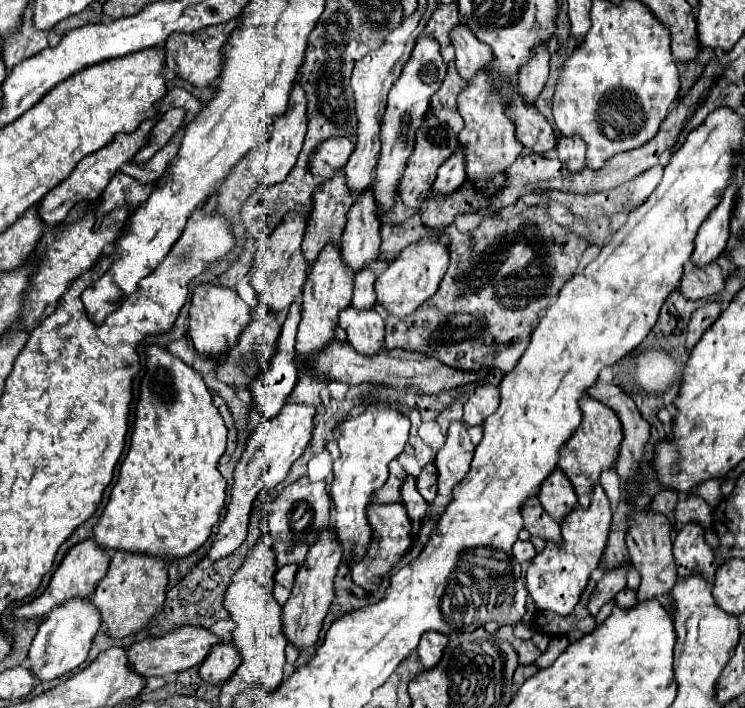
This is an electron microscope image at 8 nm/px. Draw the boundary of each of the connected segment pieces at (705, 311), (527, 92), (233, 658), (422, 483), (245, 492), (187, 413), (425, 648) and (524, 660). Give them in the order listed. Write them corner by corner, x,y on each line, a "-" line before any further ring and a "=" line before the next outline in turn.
706,303
704,307
694,311
690,325
688,325
688,337
686,337
688,351
692,351
696,343
702,339
702,335
716,323
716,319
720,317
720,311
722,311
720,303
=
542,43
542,45
536,45
534,55
520,69
520,75
518,75
520,95
524,95
524,99
528,103
536,101
538,93
542,91
542,87
548,79
548,61
550,61
548,49
546,49
546,43
=
232,641
218,643
212,647
210,655
200,665
200,677
216,685
220,681
226,681
240,663
242,663
242,657
238,653
238,647
=
428,463
422,473
418,475
416,483
418,483
418,491
422,493
422,497
432,503
434,497
436,497
436,481
438,481
438,473
436,473
436,467
434,463
=
284,405
284,409
276,417
260,423
258,429
250,435
250,439
246,443
246,451
244,451
244,455
242,455
240,463
236,465
236,471
234,471
232,499
228,503
226,517
218,525
214,545
208,551
210,559
214,559
214,561
222,559
242,545
242,541
246,539
246,529
248,529
252,503
256,501
256,497
262,491
274,489
280,481
284,481
292,463
304,453
308,441
312,439
314,413
316,413
316,409
308,409
308,407
302,407
302,405
=
156,345
148,347
146,349
146,355
148,355
148,359
146,359
146,375
144,375
144,379
140,383
140,401
136,405
136,419
134,419
134,431
132,431
132,439
130,439
130,451
128,451
126,459
120,465
118,483
114,485
114,489
110,493
110,501
108,501
108,505
106,505
100,521
94,527
94,541
96,541
96,545
100,549
110,551
110,553
114,553
114,551
126,551
126,553
134,553
134,555
158,557
158,559
164,559
164,561
172,563
174,559
184,559
184,557
192,555
196,549
200,549
210,539
212,527
220,519
220,511
222,511
224,499
226,499
226,493
224,493
226,483
224,483
224,477
218,471
218,461
220,461
220,457
226,451
226,427
224,427
224,421
222,421
220,411
212,403
212,395
210,395
206,383
202,381
202,375
198,375
182,359
170,355
166,349
160,349
=
424,633
424,637
420,639
420,645
418,645
418,655
420,655
420,661
426,669
432,669
444,655
444,647
448,645
448,637
442,635
442,633
=
526,640
516,649
520,665
533,664
542,654
531,640

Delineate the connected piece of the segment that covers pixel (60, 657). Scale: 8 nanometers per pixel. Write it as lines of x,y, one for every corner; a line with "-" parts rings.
76,599
56,607
50,613
50,617
46,617
38,627
38,633
32,641
26,661
28,669
38,681
54,681
58,677
68,675
72,669
80,667
86,661
98,629
100,629
100,615
96,613
90,599

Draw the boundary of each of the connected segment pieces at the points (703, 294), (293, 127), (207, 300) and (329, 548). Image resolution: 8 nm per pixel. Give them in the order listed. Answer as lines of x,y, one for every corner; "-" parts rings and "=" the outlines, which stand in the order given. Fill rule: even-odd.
714,261
708,269
686,269
682,283
680,283
680,293
690,299
708,299
712,295
718,295
724,291
726,275
722,273
720,265
=
300,79
294,81
292,91
290,91
290,101
288,101
288,109
278,115
274,119
272,131
270,131
270,141
268,141
268,151
266,151
266,163
264,163
264,175
262,175
262,183
266,187
272,187
276,183
282,183
286,179
286,175
290,173
290,169
296,163
296,157
302,149
302,141
306,135
306,93
304,93
304,85
=
198,285
190,303
190,339
196,347
196,351
202,357
218,357
232,349
242,331
252,323
252,313
250,307
238,297
236,291
232,289
222,289
220,285
=
332,525
330,529
320,535
320,541
312,545
308,551
308,557
304,565
296,573
294,589
288,599
288,603
282,607
282,617
284,617
284,635
288,643
292,643
298,651
308,649
318,643
318,633
322,629
322,621
330,609
330,603
334,601
334,577
338,573
340,565
340,553
336,553
336,541
332,541

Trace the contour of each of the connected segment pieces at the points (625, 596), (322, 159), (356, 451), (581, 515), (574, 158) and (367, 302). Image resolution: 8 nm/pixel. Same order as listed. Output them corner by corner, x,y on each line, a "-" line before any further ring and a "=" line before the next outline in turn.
622,589
618,595
616,595
616,605
622,607
622,609
628,609
628,607
634,607
638,601
636,601
636,589
=
346,137
328,139
324,141
324,145
320,145
320,149
316,151
316,157
312,157
310,171
324,179
332,179
344,169
352,151
354,151
354,143
350,139
=
370,405
362,415
344,421
332,431
326,449
330,451
334,461
334,481
330,483
328,493
332,499
332,511
336,513
334,535
338,537
338,543
344,551
342,569
350,569
352,563
360,563
366,557
374,531
368,523
366,511
372,501
372,495
380,487
384,487
388,479
388,463
398,459
398,455
404,451
408,431
410,421
388,405
=
596,485
592,495
592,505
586,511
582,509
572,511
572,515
568,515
566,521
562,521
562,539
564,539
562,547
554,543
546,543
546,549
532,559
526,571
526,587
538,609
548,609
558,615
572,613
572,609
580,601
584,587
590,581
590,575
600,565
610,531
610,519
612,519
612,511
610,511
608,497
604,489
=
560,137
558,141
558,159
570,173
578,173
586,165
586,143
580,137
=
364,269
356,275
354,279
354,297
352,297
352,307
354,309
370,309
376,303
374,295
374,275
370,269

